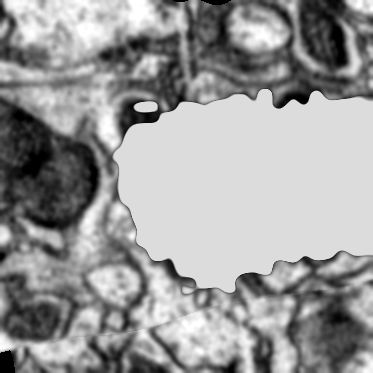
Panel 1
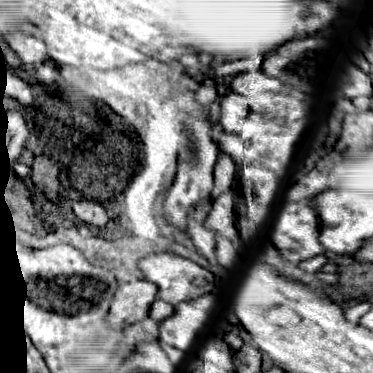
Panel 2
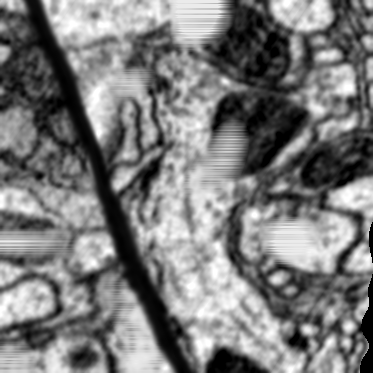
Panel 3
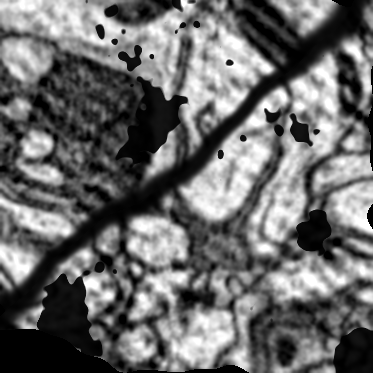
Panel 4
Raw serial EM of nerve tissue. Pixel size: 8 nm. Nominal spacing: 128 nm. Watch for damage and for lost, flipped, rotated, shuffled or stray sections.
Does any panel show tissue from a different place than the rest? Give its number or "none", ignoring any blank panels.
none

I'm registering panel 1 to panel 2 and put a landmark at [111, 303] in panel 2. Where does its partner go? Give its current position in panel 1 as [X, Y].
[82, 321]

